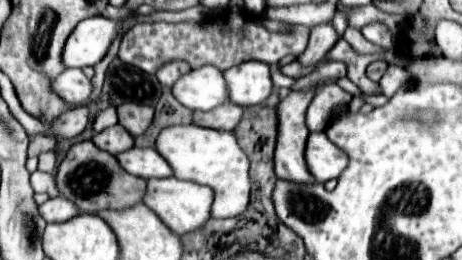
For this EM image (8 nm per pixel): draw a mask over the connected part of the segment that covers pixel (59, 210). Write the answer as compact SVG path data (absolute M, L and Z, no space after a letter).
M51 198L45 204L39 206L39 214L45 218L45 222L67 222L77 214L77 206L69 202L67 198Z

